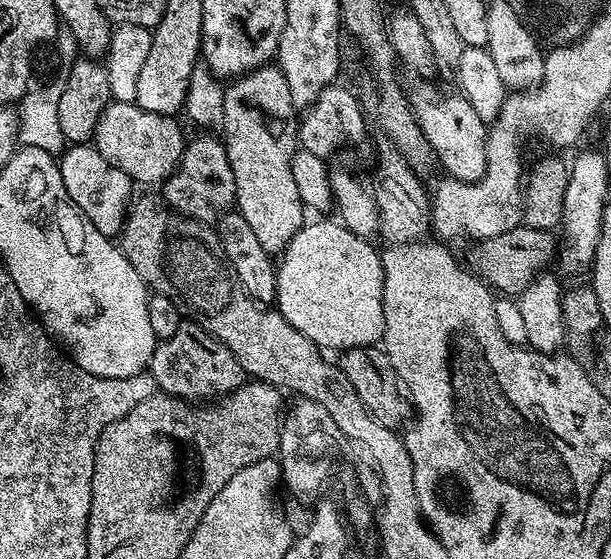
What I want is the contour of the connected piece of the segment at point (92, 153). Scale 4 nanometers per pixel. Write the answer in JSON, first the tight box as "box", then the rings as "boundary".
{"box":[59,143,135,237],"boundary":[[[78,143],[66,146],[65,156],[60,156],[59,166],[63,185],[67,189],[67,197],[78,211],[84,215],[99,233],[113,237],[120,232],[125,223],[125,212],[135,195],[135,184],[123,169],[113,167],[103,153],[89,143]]]}

